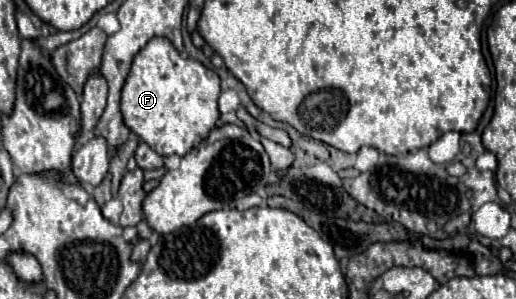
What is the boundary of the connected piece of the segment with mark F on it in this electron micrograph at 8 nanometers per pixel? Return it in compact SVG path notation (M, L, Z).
M154 38L132 62L122 90L122 116L126 126L160 156L184 156L196 148L216 126L220 78L196 60L182 58L166 38Z

